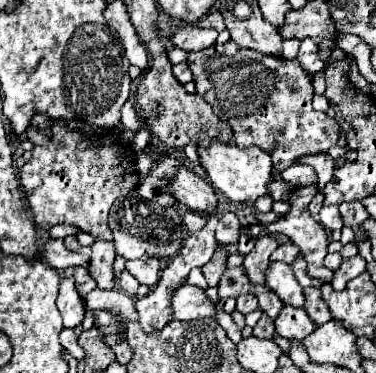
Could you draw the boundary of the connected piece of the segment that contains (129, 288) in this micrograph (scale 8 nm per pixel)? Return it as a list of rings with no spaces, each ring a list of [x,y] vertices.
[[[124,270],[122,274],[120,274],[120,278],[118,278],[118,286],[120,286],[121,290],[124,291],[130,297],[136,296],[136,292],[138,292],[138,280],[128,272],[128,270]]]

